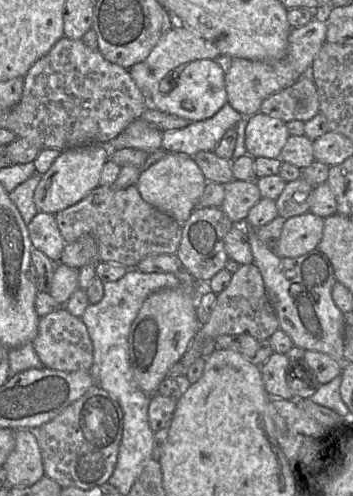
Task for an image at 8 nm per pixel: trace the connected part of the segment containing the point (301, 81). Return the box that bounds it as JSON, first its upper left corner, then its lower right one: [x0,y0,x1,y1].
[260,74,319,122]

